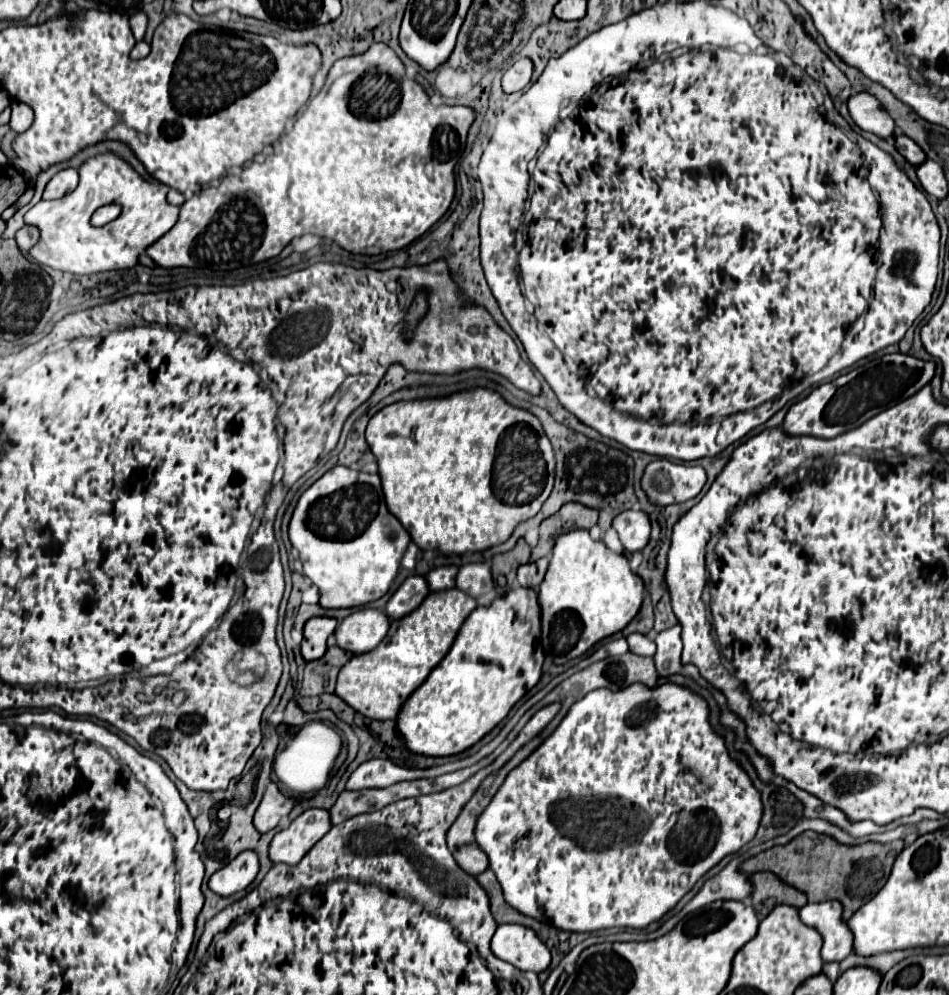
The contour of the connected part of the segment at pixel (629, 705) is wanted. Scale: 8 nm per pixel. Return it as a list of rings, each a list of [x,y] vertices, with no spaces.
[[[633,683],[619,691],[601,687],[591,691],[581,701],[573,703],[573,707],[567,711],[567,715],[559,723],[559,727],[541,743],[537,751],[533,751],[527,757],[527,761],[517,765],[507,775],[503,785],[497,789],[491,803],[485,807],[485,811],[477,819],[475,841],[481,847],[481,851],[487,855],[489,869],[495,873],[503,889],[505,901],[519,913],[525,913],[527,917],[537,921],[553,921],[557,929],[571,931],[571,933],[591,933],[591,931],[601,931],[611,927],[647,929],[651,923],[661,921],[681,901],[681,897],[689,893],[693,885],[709,869],[713,869],[723,857],[737,853],[743,845],[747,845],[755,837],[761,817],[763,817],[761,793],[755,789],[747,771],[735,759],[729,757],[725,737],[715,733],[715,729],[711,727],[707,701],[699,693],[693,693],[687,687],[677,683],[665,683],[661,687],[647,687],[643,683]]]

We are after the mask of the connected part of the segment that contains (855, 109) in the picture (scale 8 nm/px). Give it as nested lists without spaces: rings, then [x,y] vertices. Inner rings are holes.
[[[861,91],[861,93],[851,95],[847,99],[847,107],[849,107],[851,119],[863,131],[875,133],[881,139],[893,137],[893,119],[889,117],[889,113],[885,113],[881,103],[871,93]]]

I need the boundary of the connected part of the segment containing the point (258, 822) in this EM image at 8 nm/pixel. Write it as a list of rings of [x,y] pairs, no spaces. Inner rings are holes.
[[[271,781],[271,783],[267,785],[267,791],[265,791],[265,795],[263,795],[261,805],[259,805],[257,811],[255,811],[253,823],[255,823],[257,831],[259,831],[259,833],[267,833],[267,831],[275,829],[277,823],[281,821],[281,817],[287,817],[287,815],[291,813],[293,805],[295,805],[295,799],[283,795],[283,793],[279,791],[279,787]]]

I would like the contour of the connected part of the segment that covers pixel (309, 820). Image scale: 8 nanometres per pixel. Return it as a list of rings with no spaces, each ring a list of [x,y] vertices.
[[[307,809],[287,829],[273,837],[269,857],[275,863],[297,865],[305,853],[329,833],[331,827],[333,823],[327,809]]]

